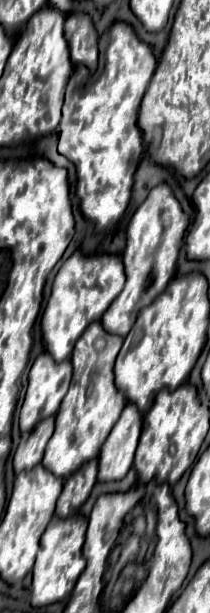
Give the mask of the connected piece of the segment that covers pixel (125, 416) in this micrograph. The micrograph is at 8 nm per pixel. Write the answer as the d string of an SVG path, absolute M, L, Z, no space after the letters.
M127 404L113 426L99 454L99 482L123 480L133 464L133 454L141 434L141 414L137 406Z

